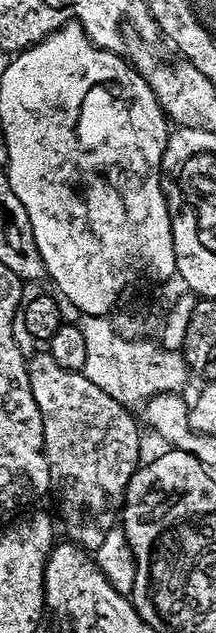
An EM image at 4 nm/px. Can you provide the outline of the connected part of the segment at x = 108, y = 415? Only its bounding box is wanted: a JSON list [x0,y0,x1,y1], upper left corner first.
[29,352,141,552]

